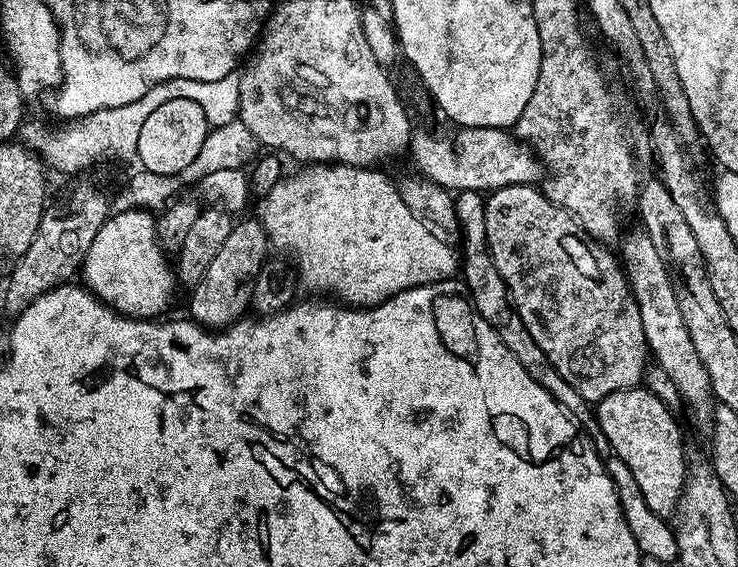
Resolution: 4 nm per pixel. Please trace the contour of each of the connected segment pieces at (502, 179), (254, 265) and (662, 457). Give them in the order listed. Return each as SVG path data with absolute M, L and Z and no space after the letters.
M457 127L455 131L453 136L447 136L444 132L413 131L410 153L412 164L417 168L413 169L423 179L432 180L456 194L462 191L491 194L498 188L515 184L535 185L541 179L542 165L536 153L527 144L517 140L511 131L503 128L462 127Z
M259 219L244 220L241 224L240 221L233 223L230 238L222 242L218 254L211 260L210 266L206 266L202 282L191 289L192 301L188 304L192 311L191 319L209 330L223 330L241 319L249 311L258 270L263 266L269 252L268 236L265 235L264 225Z
M644 386L627 388L621 392L602 398L595 405L594 413L602 434L609 440L613 453L622 459L630 468L647 506L654 514L668 518L676 511L680 495L684 492L684 477L686 475L686 455L684 456L684 436L680 433L680 424L672 417L673 409L665 404L655 391L644 389Z

